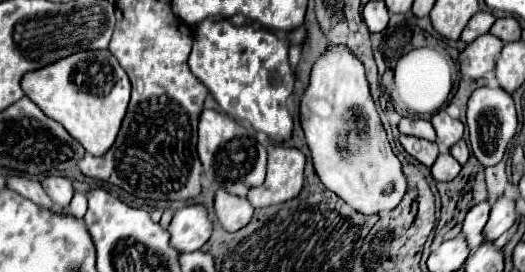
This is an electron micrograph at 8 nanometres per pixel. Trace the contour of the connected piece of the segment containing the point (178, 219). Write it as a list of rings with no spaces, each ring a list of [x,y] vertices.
[[[189,205],[179,209],[169,227],[167,227],[169,235],[171,235],[171,247],[179,253],[191,253],[203,247],[203,243],[207,243],[207,239],[211,237],[213,225],[207,217],[207,209],[201,205]]]

